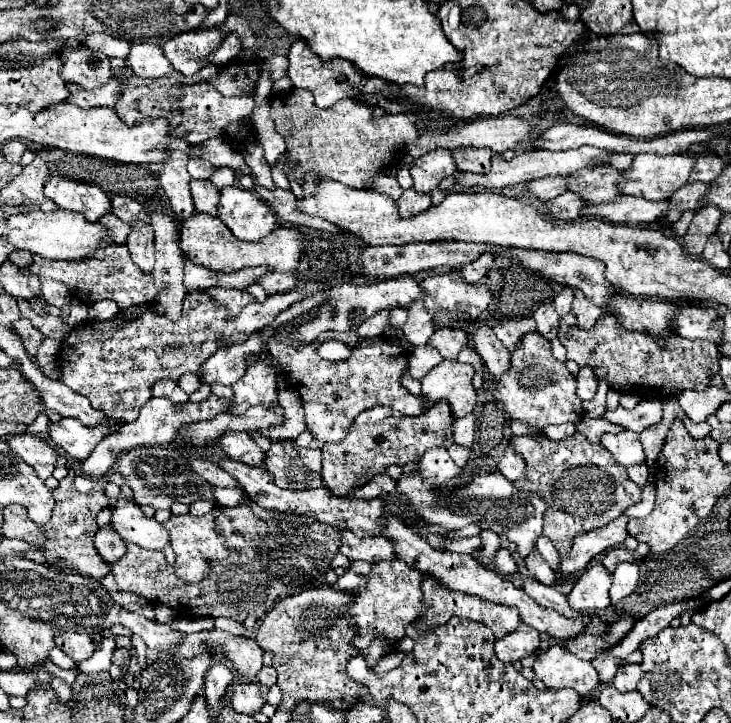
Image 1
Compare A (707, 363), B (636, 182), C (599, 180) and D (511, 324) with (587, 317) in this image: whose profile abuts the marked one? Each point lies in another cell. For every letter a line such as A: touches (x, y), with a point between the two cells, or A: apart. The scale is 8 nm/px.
A: touches (583, 327)
B: apart
C: apart
D: apart

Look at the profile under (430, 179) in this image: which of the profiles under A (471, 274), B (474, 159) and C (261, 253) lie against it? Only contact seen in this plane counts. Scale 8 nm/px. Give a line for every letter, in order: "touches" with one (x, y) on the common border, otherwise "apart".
A: apart
B: touches (454, 161)
C: apart

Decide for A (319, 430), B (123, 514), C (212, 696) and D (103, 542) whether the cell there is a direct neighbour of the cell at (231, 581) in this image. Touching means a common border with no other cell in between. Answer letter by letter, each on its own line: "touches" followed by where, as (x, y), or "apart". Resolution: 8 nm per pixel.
A: apart
B: touches (143, 547)
C: apart
D: touches (122, 556)

